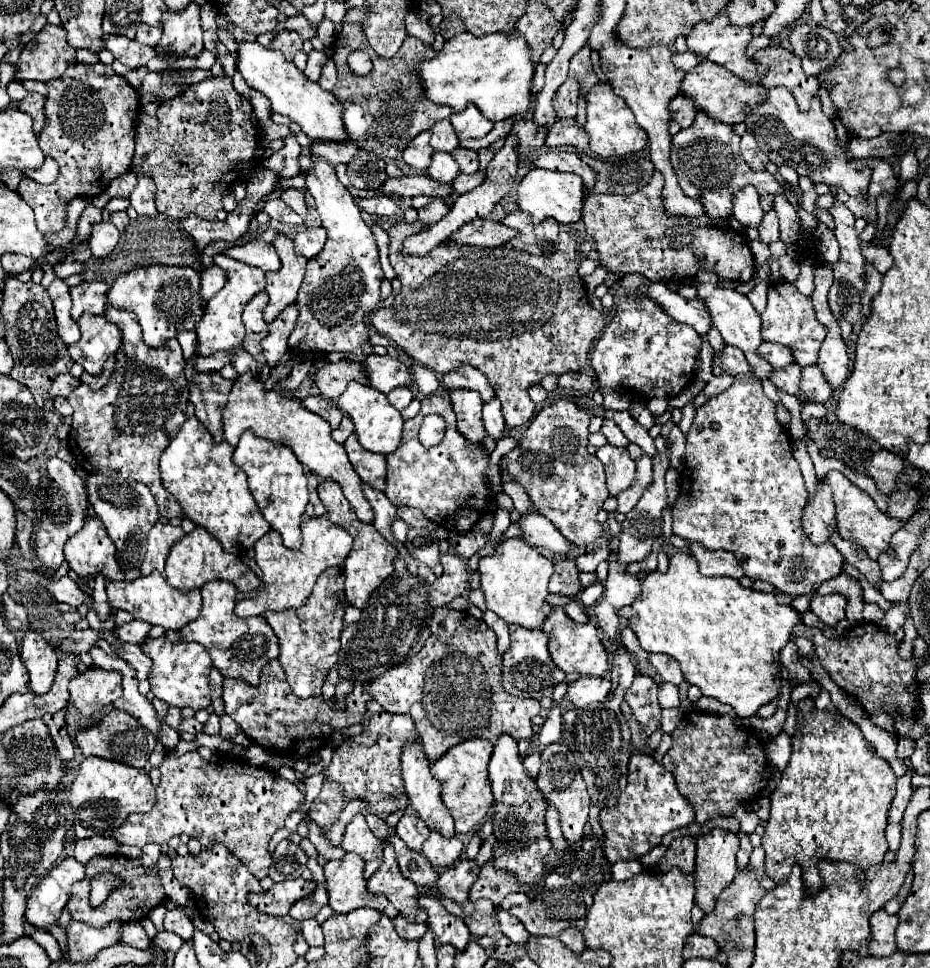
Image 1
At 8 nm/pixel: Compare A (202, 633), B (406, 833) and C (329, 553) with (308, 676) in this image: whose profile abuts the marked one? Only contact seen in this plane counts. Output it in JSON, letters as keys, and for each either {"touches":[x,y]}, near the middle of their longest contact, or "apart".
{"A":{"touches":[274,633]},"B":"apart","C":{"touches":[309,595]}}

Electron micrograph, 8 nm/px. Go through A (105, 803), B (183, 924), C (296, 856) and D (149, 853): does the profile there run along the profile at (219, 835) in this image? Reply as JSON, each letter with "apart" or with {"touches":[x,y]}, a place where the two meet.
{"A":{"touches":[136,812]},"B":"apart","C":{"touches":[270,864]},"D":{"touches":[150,842]}}

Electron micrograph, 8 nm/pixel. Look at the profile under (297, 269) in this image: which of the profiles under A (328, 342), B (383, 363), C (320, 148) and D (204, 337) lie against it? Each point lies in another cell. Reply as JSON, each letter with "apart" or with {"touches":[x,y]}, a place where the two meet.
{"A":{"touches":[301,282]},"B":"apart","C":"apart","D":{"touches":[265,281]}}

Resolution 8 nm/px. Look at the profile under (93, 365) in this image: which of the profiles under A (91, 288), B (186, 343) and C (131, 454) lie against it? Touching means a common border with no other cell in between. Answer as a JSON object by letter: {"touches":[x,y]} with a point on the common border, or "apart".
{"A":{"touches":[90,313]},"B":"apart","C":{"touches":[119,332]}}

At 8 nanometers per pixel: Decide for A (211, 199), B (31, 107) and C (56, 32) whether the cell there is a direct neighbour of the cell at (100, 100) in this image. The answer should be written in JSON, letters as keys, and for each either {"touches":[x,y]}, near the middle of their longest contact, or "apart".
{"A":{"touches":[134,146]},"B":{"touches":[44,115]},"C":{"touches":[63,73]}}

